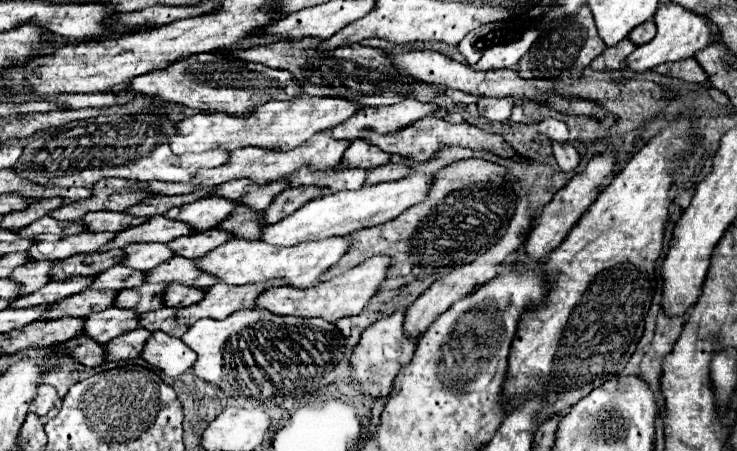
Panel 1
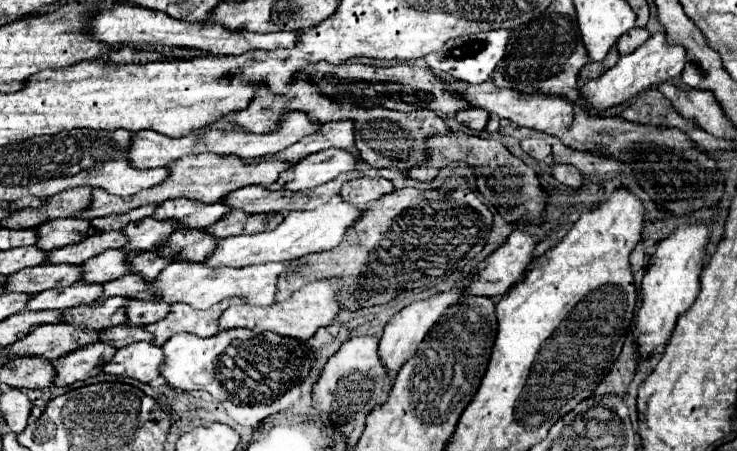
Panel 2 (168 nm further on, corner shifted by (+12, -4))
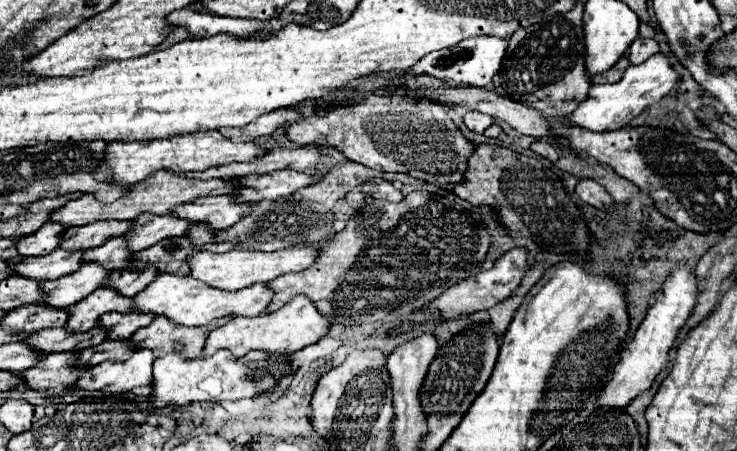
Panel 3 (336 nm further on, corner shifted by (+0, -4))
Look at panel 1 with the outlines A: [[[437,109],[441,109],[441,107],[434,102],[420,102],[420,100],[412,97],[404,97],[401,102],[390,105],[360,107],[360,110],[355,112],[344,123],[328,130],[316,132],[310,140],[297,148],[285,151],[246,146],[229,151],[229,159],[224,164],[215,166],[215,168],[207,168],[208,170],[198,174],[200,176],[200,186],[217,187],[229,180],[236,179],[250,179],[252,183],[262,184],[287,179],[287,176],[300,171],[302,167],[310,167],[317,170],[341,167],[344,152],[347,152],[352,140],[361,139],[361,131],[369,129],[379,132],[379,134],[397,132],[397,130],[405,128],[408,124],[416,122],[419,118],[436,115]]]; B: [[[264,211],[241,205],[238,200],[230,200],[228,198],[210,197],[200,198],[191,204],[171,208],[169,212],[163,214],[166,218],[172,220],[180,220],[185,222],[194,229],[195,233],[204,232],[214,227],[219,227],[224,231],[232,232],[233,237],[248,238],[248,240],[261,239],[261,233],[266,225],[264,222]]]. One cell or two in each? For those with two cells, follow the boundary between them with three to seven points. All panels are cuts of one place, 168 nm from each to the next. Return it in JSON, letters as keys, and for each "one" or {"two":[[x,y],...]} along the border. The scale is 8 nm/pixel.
{"A":{"two":[[331,129],[331,133],[336,138],[348,139],[350,141]]},"B":{"two":[[241,206],[238,206],[225,217],[219,223],[219,226]]}}

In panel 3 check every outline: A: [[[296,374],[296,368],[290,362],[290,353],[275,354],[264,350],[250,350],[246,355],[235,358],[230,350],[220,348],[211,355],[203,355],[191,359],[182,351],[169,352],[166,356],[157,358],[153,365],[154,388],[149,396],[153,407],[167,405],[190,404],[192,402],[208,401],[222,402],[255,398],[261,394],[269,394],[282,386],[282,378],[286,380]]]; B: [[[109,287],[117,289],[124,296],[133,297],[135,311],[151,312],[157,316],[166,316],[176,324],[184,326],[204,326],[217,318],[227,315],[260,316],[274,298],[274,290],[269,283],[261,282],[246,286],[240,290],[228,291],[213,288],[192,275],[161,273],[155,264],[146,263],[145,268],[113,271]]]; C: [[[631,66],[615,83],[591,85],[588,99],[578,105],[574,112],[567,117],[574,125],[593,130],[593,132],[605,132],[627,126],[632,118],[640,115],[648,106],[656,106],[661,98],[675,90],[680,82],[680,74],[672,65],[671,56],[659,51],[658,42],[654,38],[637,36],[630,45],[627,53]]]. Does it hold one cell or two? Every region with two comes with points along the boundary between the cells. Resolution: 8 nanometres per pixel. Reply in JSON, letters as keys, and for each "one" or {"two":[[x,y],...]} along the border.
{"A":"one","B":{"two":[[160,272],[152,281],[132,296]]},"C":{"two":[[659,51],[650,55],[645,60],[631,65]]}}

